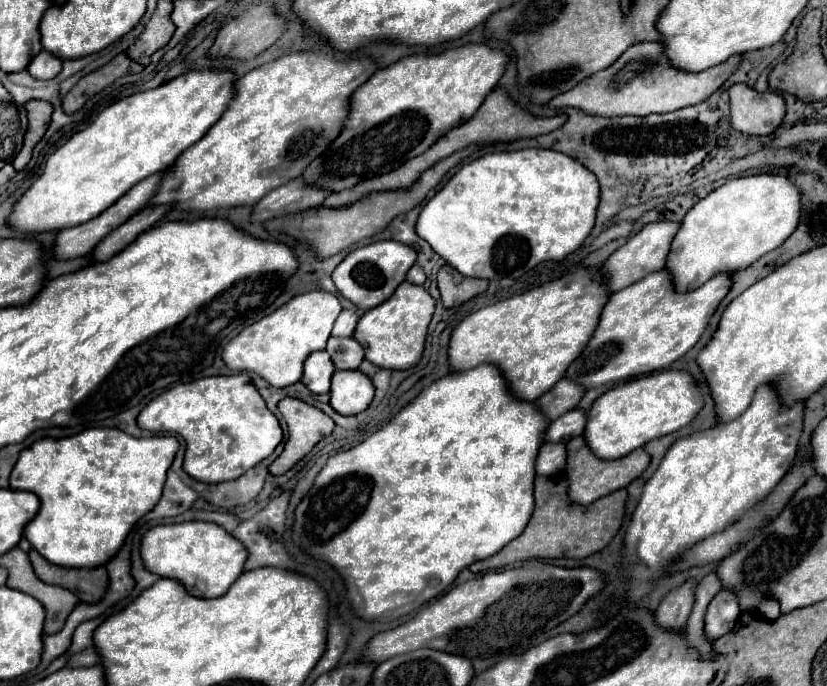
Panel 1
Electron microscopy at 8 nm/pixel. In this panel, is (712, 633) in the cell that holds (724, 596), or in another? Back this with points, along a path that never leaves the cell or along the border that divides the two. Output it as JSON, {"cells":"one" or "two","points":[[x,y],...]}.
{"cells":"one","points":[[714,609]]}

